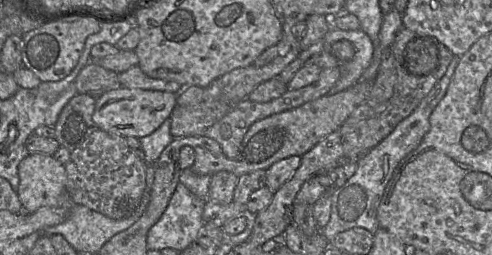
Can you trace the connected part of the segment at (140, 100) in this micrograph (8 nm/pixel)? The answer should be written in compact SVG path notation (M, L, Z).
M120 87L97 98L92 119L100 130L124 138L135 137L140 139L152 134L170 117L176 105L177 96L177 94L168 91Z

